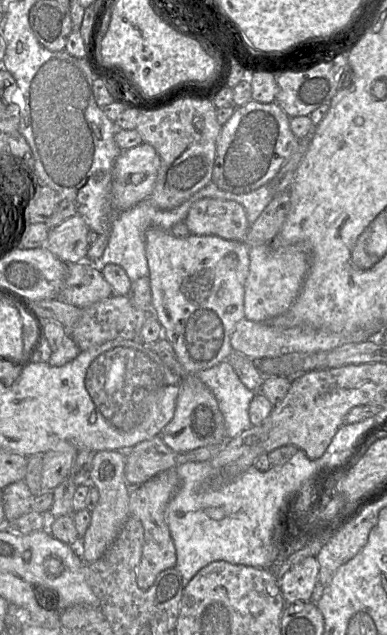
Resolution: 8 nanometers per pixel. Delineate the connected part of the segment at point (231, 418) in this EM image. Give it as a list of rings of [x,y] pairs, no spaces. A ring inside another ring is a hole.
[[[227,360],[209,369],[200,371],[198,377],[212,392],[218,402],[219,409],[225,421],[226,439],[233,439],[252,426],[249,417],[249,406],[257,392],[249,390],[241,382],[237,373]]]

